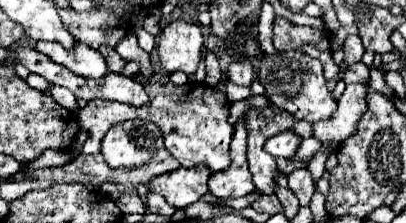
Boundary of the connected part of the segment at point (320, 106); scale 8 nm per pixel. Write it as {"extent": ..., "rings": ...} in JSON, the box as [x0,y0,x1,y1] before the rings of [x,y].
{"extent":[256,49,336,123],"rings":[[[298,49],[276,51],[274,55],[262,55],[260,61],[256,63],[256,77],[266,89],[264,95],[276,107],[294,115],[296,119],[316,123],[322,119],[330,119],[336,109],[336,101],[334,101],[332,93],[328,91],[326,79],[322,75],[322,63]]]}

